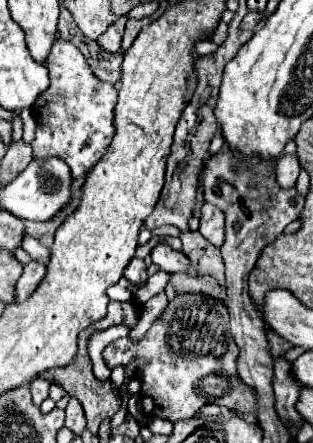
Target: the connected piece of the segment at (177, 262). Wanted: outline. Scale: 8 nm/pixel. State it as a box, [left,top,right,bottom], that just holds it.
[151,242,189,272]

